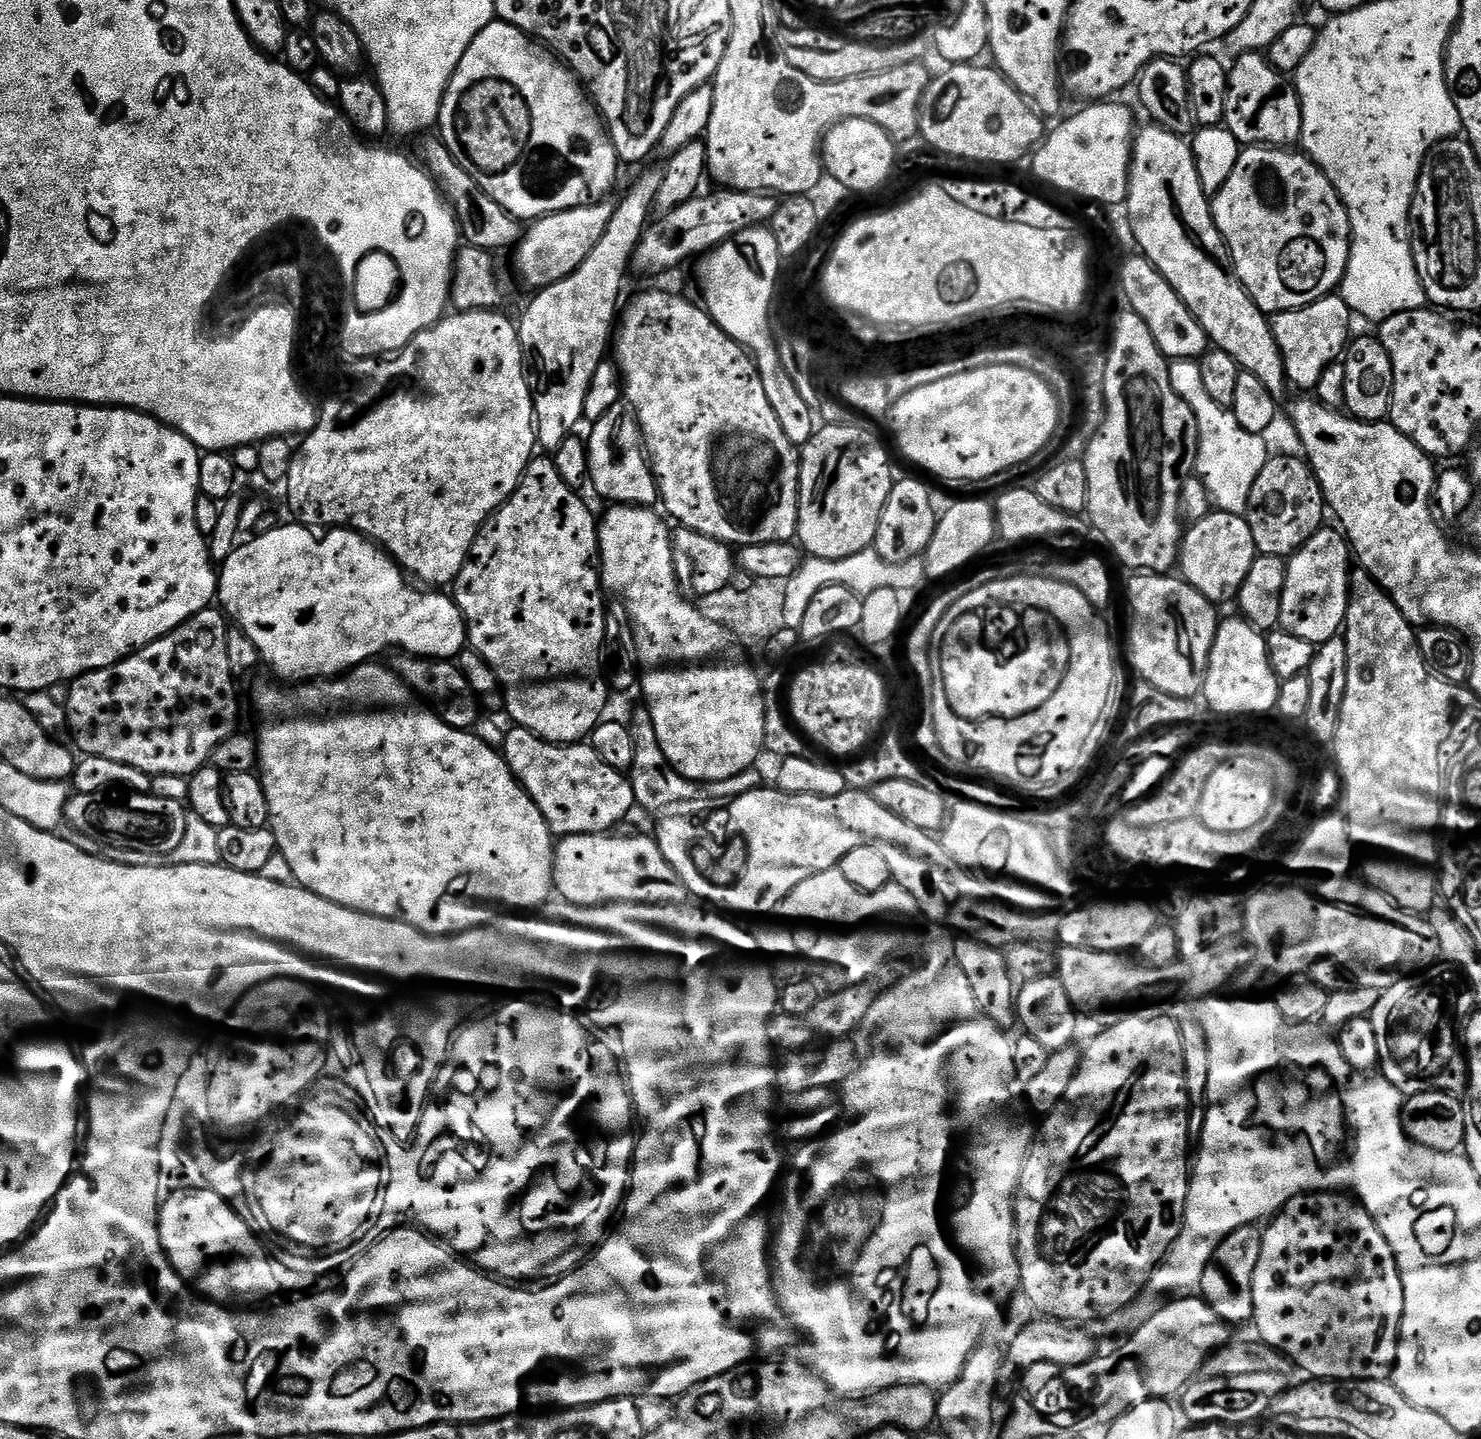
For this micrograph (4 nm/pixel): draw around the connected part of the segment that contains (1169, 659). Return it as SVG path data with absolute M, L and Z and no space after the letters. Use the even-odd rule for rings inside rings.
M1136 574L1128 584L1132 629L1128 652L1139 679L1166 694L1191 700L1201 695L1218 623L1217 605L1172 574Z

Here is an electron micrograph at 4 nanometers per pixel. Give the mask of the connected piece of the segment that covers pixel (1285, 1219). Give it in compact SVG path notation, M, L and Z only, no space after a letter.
M1309 1192L1296 1196L1280 1209L1263 1229L1262 1254L1258 1254L1258 1266L1254 1266L1252 1285L1254 1286L1254 1310L1251 1323L1256 1324L1255 1335L1264 1344L1287 1356L1297 1369L1305 1372L1305 1377L1314 1380L1388 1380L1392 1368L1396 1365L1400 1327L1402 1326L1402 1310L1404 1295L1402 1294L1402 1274L1398 1270L1398 1262L1394 1250L1390 1250L1390 1242L1382 1238L1382 1230L1370 1218L1368 1211L1351 1195L1335 1192Z

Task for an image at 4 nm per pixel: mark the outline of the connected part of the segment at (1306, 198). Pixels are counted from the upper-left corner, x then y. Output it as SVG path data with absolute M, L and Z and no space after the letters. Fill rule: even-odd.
M1245 147L1238 158L1238 166L1234 166L1234 174L1226 178L1226 186L1211 197L1210 203L1212 217L1228 248L1235 274L1261 312L1289 312L1339 289L1352 249L1350 218L1326 174L1322 174L1320 167L1303 151Z

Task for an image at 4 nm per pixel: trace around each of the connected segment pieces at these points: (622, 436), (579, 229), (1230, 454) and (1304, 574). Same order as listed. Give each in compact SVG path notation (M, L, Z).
M604 416L601 420L595 421L591 425L592 437L589 435L586 440L588 445L588 482L591 491L596 491L604 500L612 500L608 502L611 502L613 505L655 505L658 500L656 475L652 473L652 465L646 455L645 449L637 441L636 445L626 433L620 432L619 426L614 421L615 419L612 416Z
M608 202L583 204L581 208L571 208L565 212L555 212L542 216L531 225L532 228L523 233L519 244L515 245L516 272L532 287L539 290L574 274L582 262L586 262L586 254L598 246L598 238L606 234L606 226L610 226L613 205Z
M1173 360L1169 363L1168 369L1170 370L1170 386L1178 394L1178 398L1182 398L1182 402L1186 402L1186 406L1190 406L1198 426L1198 442L1194 461L1195 475L1200 477L1208 491L1209 501L1219 511L1244 516L1248 510L1250 490L1254 490L1254 478L1258 478L1258 474L1262 474L1262 466L1266 466L1270 455L1267 439L1258 434L1250 434L1250 430L1242 430L1242 426L1238 423L1238 418L1234 418L1231 408L1218 406L1218 402L1214 402L1214 398L1210 398L1206 386L1202 383L1202 370L1197 361Z
M1321 526L1300 549L1287 557L1280 611L1279 627L1283 631L1294 634L1294 638L1306 638L1306 642L1317 646L1341 635L1348 609L1348 577L1354 564L1343 531L1328 527Z

